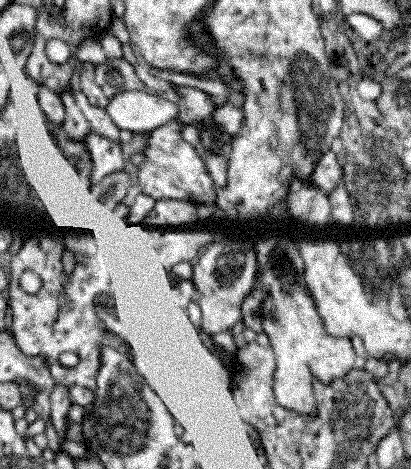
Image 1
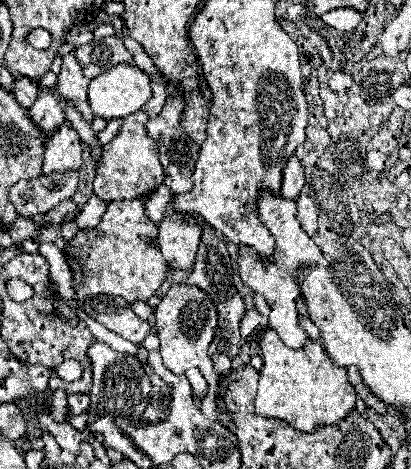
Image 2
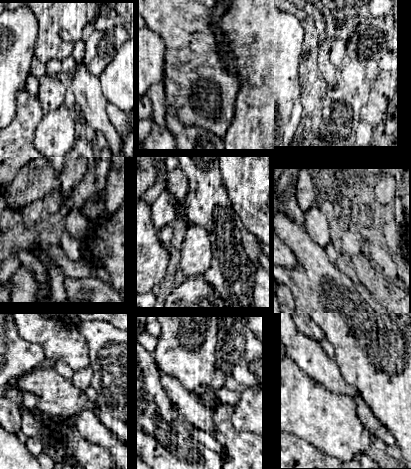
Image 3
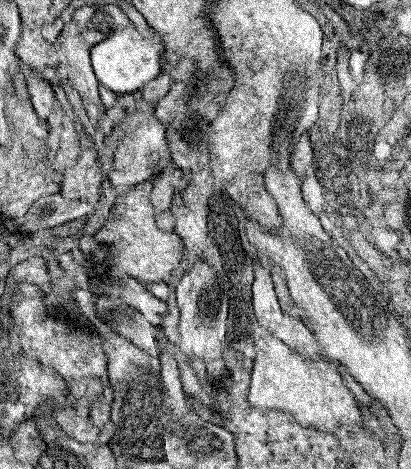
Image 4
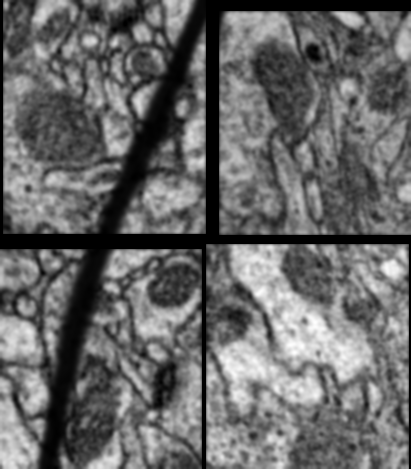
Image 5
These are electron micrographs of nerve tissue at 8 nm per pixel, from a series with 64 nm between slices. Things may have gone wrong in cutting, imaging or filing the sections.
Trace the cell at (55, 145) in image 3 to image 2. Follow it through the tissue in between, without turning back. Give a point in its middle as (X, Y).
(47, 115)

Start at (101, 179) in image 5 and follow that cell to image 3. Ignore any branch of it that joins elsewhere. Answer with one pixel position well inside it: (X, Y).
(36, 179)

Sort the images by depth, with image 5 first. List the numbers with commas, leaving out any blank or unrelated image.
5, 1, 2, 4, 3

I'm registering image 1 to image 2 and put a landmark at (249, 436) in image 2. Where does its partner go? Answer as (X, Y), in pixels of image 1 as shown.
(268, 427)

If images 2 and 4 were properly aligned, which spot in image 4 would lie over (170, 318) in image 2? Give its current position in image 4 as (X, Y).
(190, 296)

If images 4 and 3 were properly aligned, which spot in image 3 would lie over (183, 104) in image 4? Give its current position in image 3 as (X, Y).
(190, 112)

